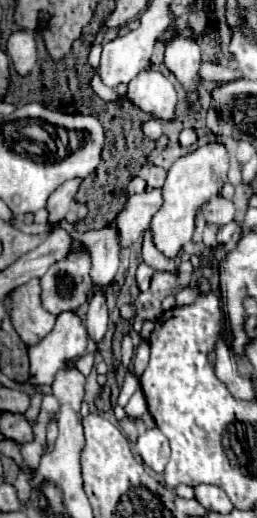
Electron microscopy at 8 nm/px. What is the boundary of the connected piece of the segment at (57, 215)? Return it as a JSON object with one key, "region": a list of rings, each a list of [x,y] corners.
{"region":[[[68,180],[68,184],[62,184],[52,196],[48,198],[46,210],[48,210],[48,230],[56,230],[58,224],[64,220],[66,212],[70,210],[70,204],[78,192],[82,180]]]}

